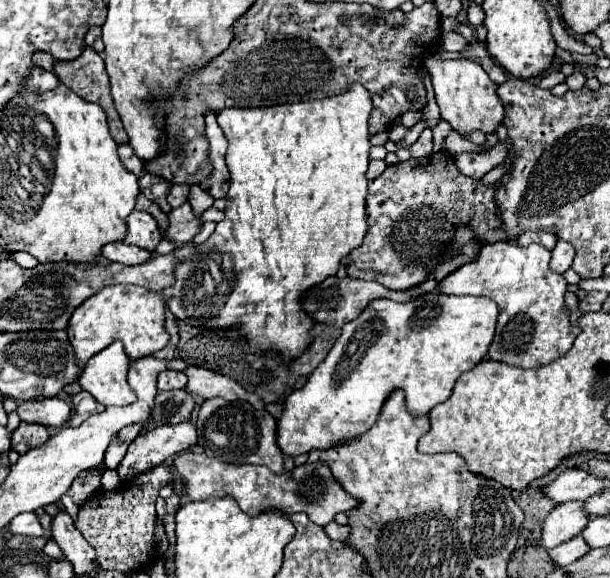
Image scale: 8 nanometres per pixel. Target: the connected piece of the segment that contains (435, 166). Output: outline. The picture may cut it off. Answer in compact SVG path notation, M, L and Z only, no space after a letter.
M447 153L389 165L381 177L369 181L369 233L363 245L351 253L353 263L347 267L347 275L361 281L377 281L387 289L411 289L425 281L435 267L439 251L461 221L471 225L483 243L503 241L505 231L501 231L493 197L495 185L485 187L477 179L465 177Z

